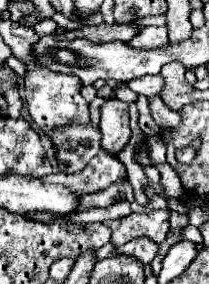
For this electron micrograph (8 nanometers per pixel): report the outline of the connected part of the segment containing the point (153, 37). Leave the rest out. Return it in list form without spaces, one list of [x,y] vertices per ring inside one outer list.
[[[143,27],[127,45],[135,49],[157,49],[161,45],[167,45],[167,29],[165,27]]]

